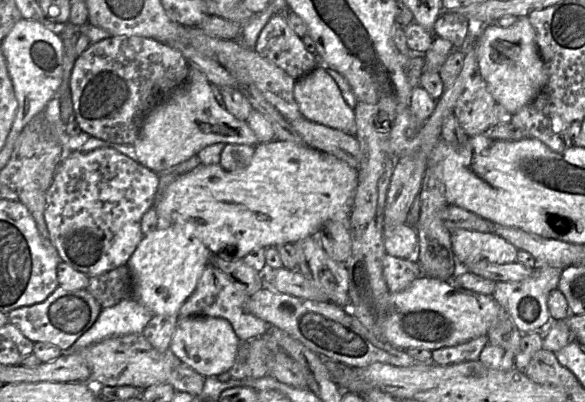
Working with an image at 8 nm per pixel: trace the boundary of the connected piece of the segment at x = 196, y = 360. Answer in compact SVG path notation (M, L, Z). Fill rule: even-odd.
M193 316L178 321L170 343L171 352L203 377L217 377L229 371L236 360L240 340L229 321Z

